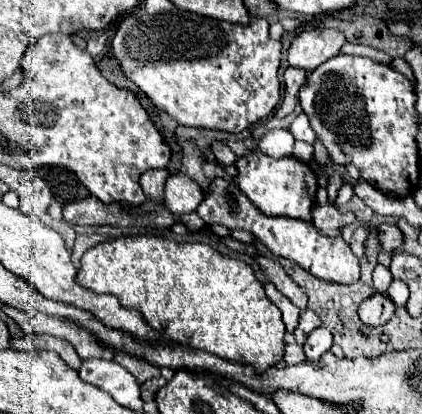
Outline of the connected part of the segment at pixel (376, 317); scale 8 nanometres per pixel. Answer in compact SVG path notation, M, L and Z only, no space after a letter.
M373 294L359 306L359 318L369 326L381 326L393 316L395 304L387 294Z

